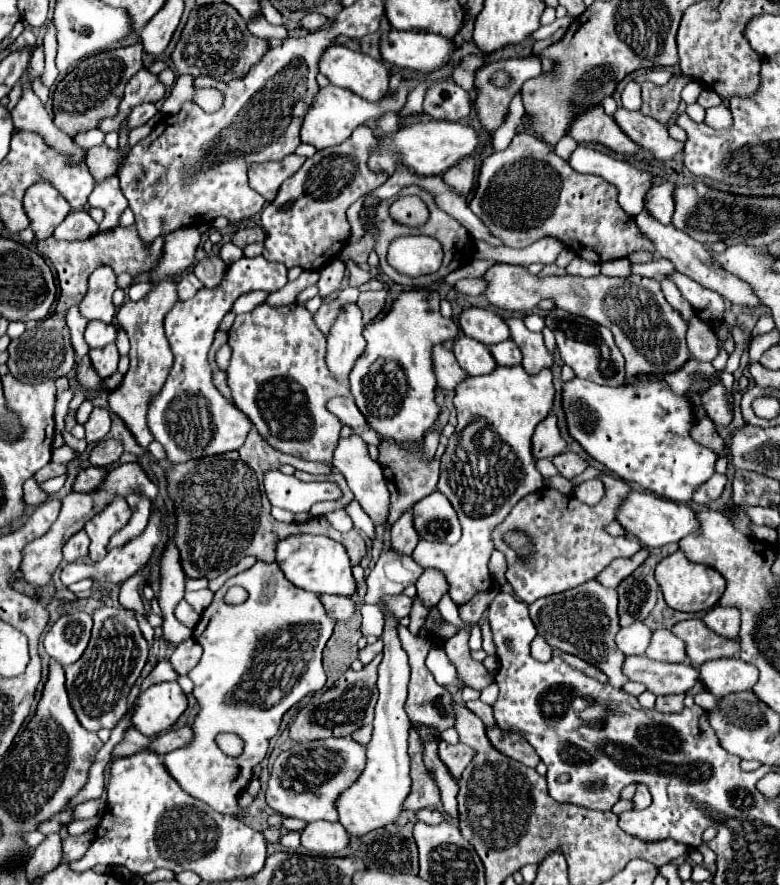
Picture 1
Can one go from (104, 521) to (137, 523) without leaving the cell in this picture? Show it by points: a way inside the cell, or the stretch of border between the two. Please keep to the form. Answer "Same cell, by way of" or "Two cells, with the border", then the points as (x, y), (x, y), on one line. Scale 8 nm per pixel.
Two cells, with the border (109, 550), (108, 545), (111, 538), (119, 530), (122, 530), (132, 518), (132, 510), (127, 504), (125, 497)

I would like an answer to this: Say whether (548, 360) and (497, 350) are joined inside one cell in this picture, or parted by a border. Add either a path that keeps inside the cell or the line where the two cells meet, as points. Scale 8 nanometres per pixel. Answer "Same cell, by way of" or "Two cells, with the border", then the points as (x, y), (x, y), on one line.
Two cells, with the border (511, 338), (512, 341), (516, 343), (516, 345), (520, 348), (520, 351), (522, 352), (523, 361), (521, 365)

